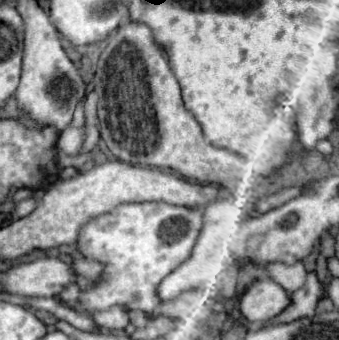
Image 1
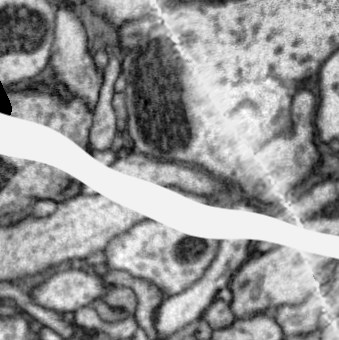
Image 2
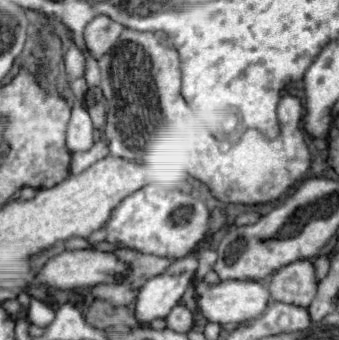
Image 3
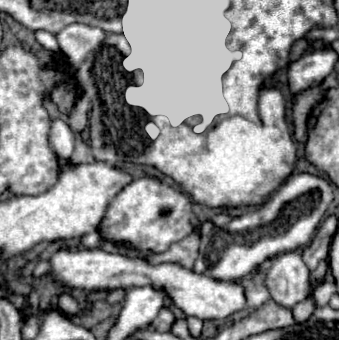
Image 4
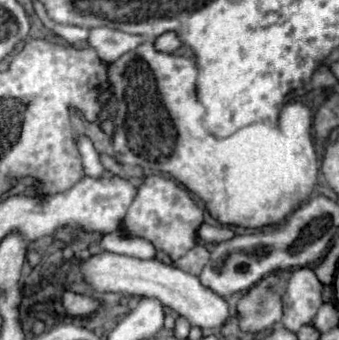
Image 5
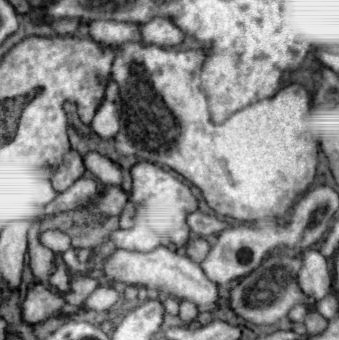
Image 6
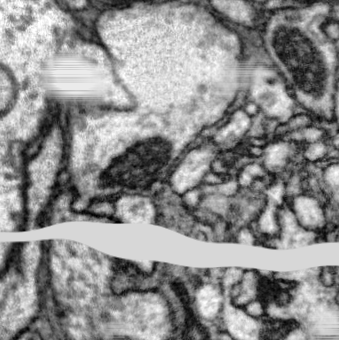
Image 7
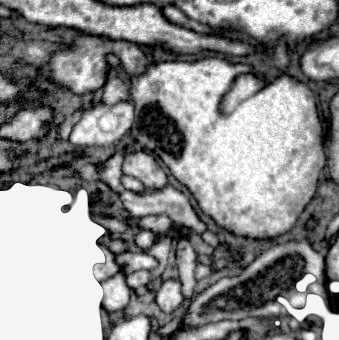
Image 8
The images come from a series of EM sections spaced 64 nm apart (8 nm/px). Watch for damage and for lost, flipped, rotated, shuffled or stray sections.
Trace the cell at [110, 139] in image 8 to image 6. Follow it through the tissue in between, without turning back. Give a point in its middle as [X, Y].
[107, 123]

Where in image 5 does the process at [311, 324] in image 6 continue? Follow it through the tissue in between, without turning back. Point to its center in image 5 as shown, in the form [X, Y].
[309, 335]

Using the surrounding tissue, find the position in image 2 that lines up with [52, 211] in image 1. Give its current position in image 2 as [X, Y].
[69, 220]

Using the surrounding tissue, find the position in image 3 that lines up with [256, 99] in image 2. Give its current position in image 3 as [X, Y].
[239, 106]

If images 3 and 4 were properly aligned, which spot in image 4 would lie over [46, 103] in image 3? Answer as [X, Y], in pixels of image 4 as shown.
[26, 108]

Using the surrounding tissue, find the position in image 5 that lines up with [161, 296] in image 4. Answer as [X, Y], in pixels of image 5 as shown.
[168, 304]

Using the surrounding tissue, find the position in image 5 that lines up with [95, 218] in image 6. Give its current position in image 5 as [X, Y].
[93, 223]

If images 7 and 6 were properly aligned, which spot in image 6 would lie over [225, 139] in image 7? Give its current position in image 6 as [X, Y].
[182, 211]

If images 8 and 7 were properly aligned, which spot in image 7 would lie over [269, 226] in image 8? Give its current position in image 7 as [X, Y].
[241, 52]

